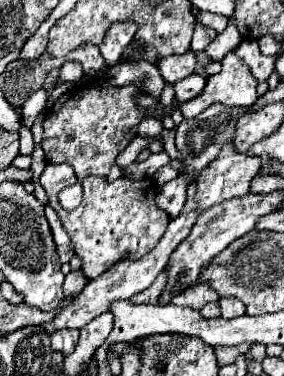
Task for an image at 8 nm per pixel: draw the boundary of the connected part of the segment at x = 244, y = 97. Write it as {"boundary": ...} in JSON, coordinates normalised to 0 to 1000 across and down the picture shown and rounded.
{"boundary":[[[803,141],[782,157],[782,189],[732,205],[718,242],[634,279],[641,306],[648,316],[683,316],[761,269],[789,279],[880,285],[908,263],[901,226],[908,215],[880,194],[873,173],[824,141]]]}

